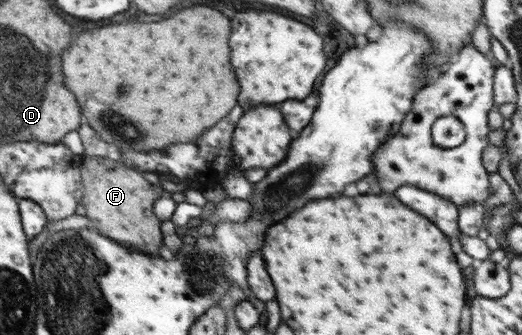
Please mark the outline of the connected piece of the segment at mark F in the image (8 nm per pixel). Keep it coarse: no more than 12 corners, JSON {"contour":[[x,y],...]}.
{"contour":[[119,160],[81,166],[100,233],[158,256],[160,186]]}

